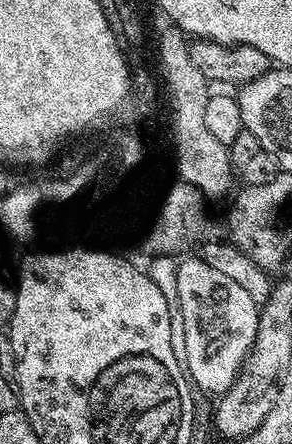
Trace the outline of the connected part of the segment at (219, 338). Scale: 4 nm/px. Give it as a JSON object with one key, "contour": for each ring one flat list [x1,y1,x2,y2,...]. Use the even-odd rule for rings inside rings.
{"contour":[[200,256,182,257,177,262,175,284,179,288,179,308,183,312,183,332,185,333,185,352,183,364,198,391,206,390,214,396,221,396,231,388,237,373,248,356,256,338,259,304,247,296,244,288,239,288,235,280,228,278,224,272,211,268]]}

